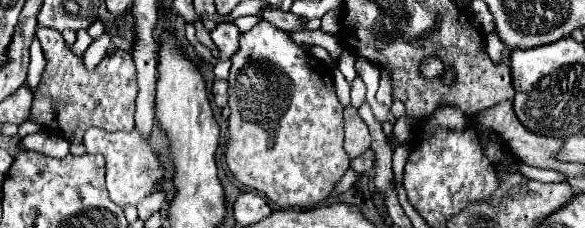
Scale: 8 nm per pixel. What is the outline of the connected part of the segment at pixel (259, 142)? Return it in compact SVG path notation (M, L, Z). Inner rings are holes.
M267 21L255 25L251 31L243 33L243 41L239 41L239 43L241 43L241 47L239 47L239 53L235 53L235 57L231 57L233 65L231 65L231 73L229 73L229 107L231 107L229 135L231 135L231 139L229 139L229 149L225 153L227 155L227 165L233 171L237 181L241 181L245 187L255 189L257 193L267 197L277 207L283 207L283 209L311 209L311 207L317 207L331 195L331 191L335 189L339 179L349 169L349 157L343 149L343 105L339 103L339 99L335 95L333 73L321 61L317 61L317 67L311 67L309 53L303 47L295 45L287 37L287 33L275 29Z

